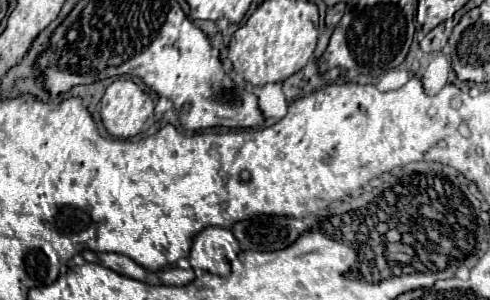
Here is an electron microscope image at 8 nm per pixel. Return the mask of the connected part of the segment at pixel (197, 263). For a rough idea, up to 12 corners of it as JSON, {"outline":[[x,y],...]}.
{"outline":[[230,229],[194,237],[192,269],[230,275],[240,245]]}

